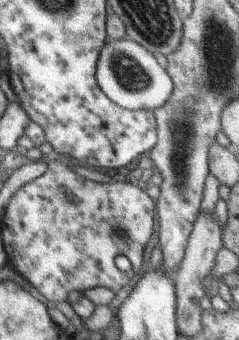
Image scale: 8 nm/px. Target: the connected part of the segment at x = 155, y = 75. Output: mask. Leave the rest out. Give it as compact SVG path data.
M127 37L111 42L107 40L107 44L99 50L94 78L106 98L119 107L133 111L142 109L152 112L155 108L162 108L172 90L166 70L157 64L149 50Z

